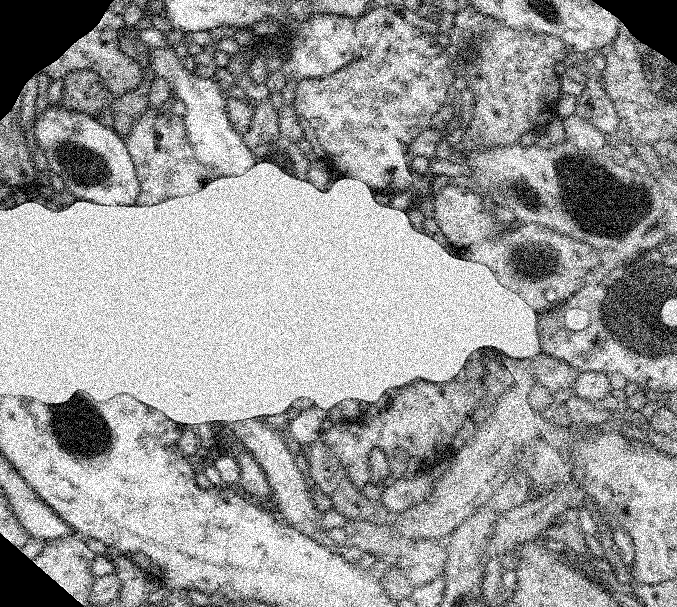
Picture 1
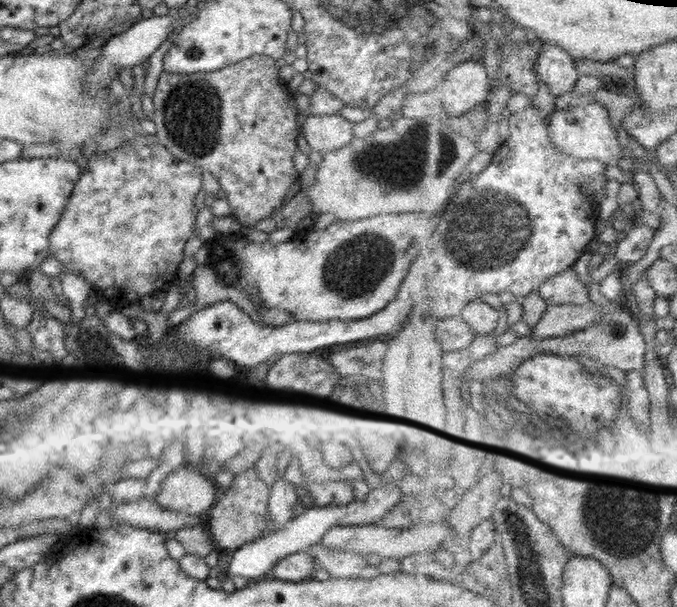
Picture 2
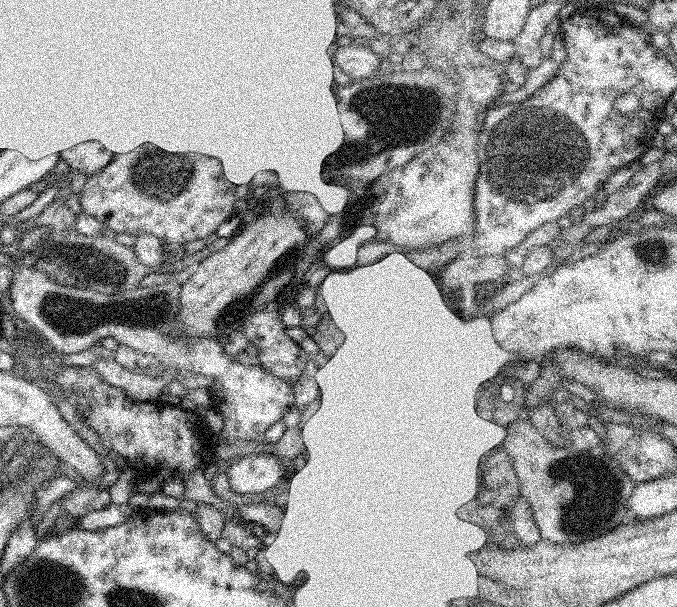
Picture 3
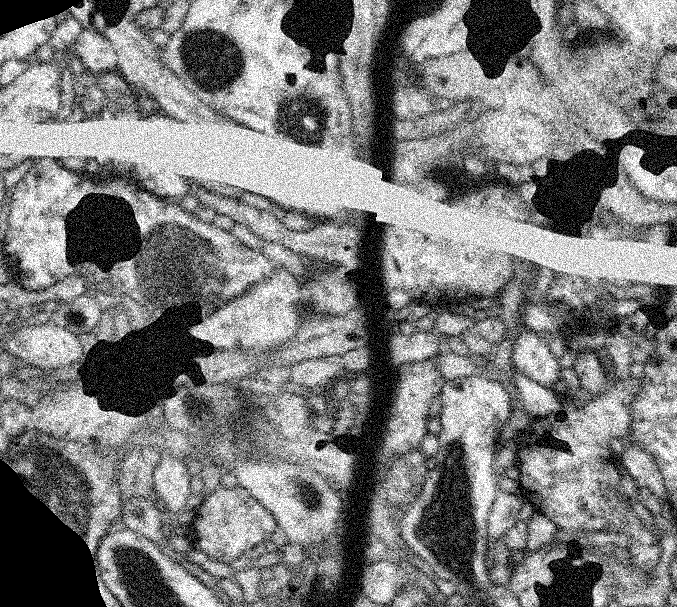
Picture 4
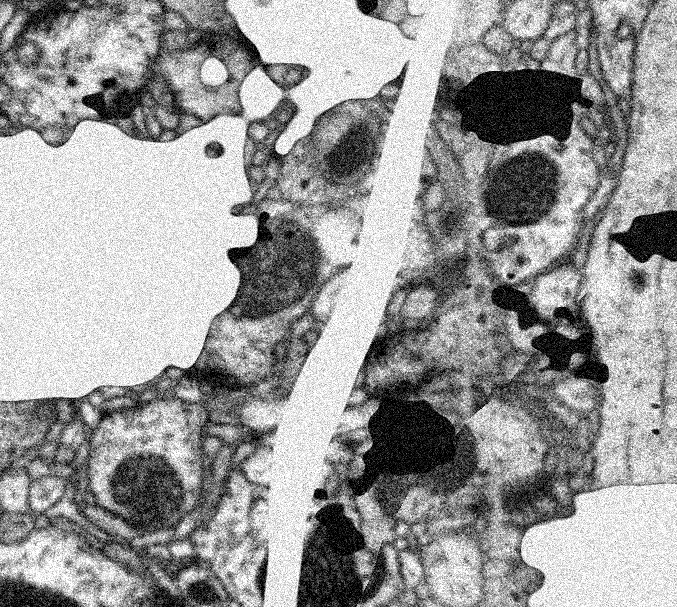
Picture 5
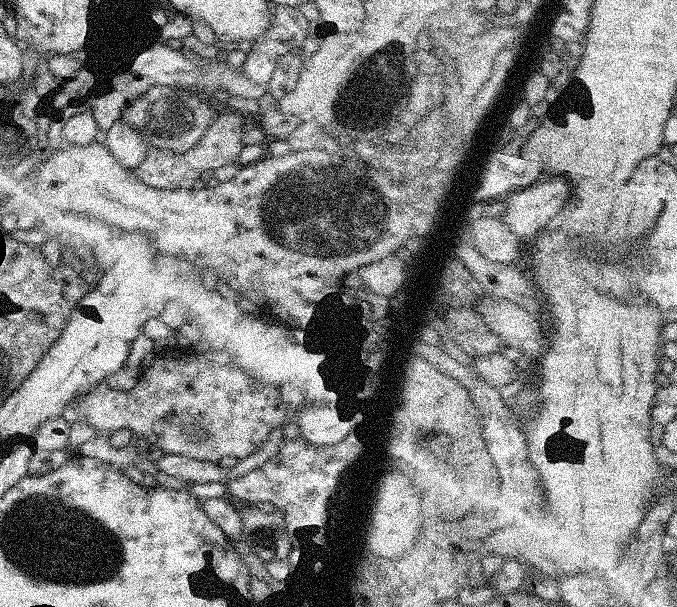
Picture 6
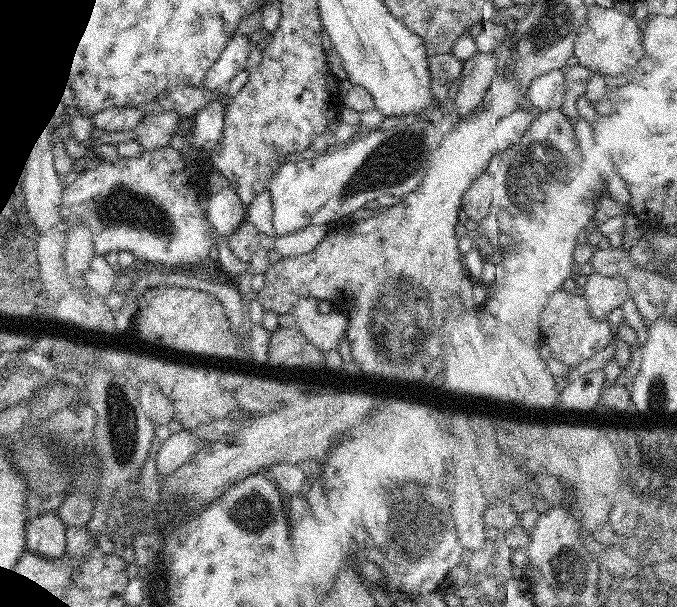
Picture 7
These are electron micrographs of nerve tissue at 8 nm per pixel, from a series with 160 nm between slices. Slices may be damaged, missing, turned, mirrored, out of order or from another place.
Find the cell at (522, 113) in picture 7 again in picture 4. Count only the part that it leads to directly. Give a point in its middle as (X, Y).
(379, 581)

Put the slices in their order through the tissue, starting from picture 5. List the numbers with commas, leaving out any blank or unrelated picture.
5, 6, 7, 4, 3, 1, 2

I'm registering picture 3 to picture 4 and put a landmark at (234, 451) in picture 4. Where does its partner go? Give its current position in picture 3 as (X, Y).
(350, 122)

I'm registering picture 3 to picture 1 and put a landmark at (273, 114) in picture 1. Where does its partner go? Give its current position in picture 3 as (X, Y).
(86, 245)

